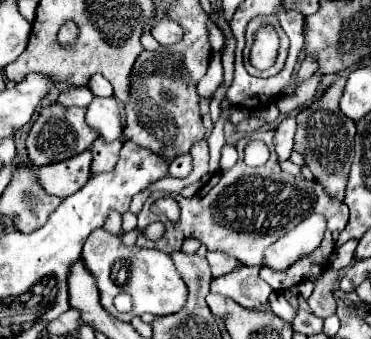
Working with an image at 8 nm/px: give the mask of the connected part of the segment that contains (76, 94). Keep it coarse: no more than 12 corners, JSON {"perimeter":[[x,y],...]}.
{"perimeter":[[68,87],[56,103],[88,107],[94,93],[88,87]]}

